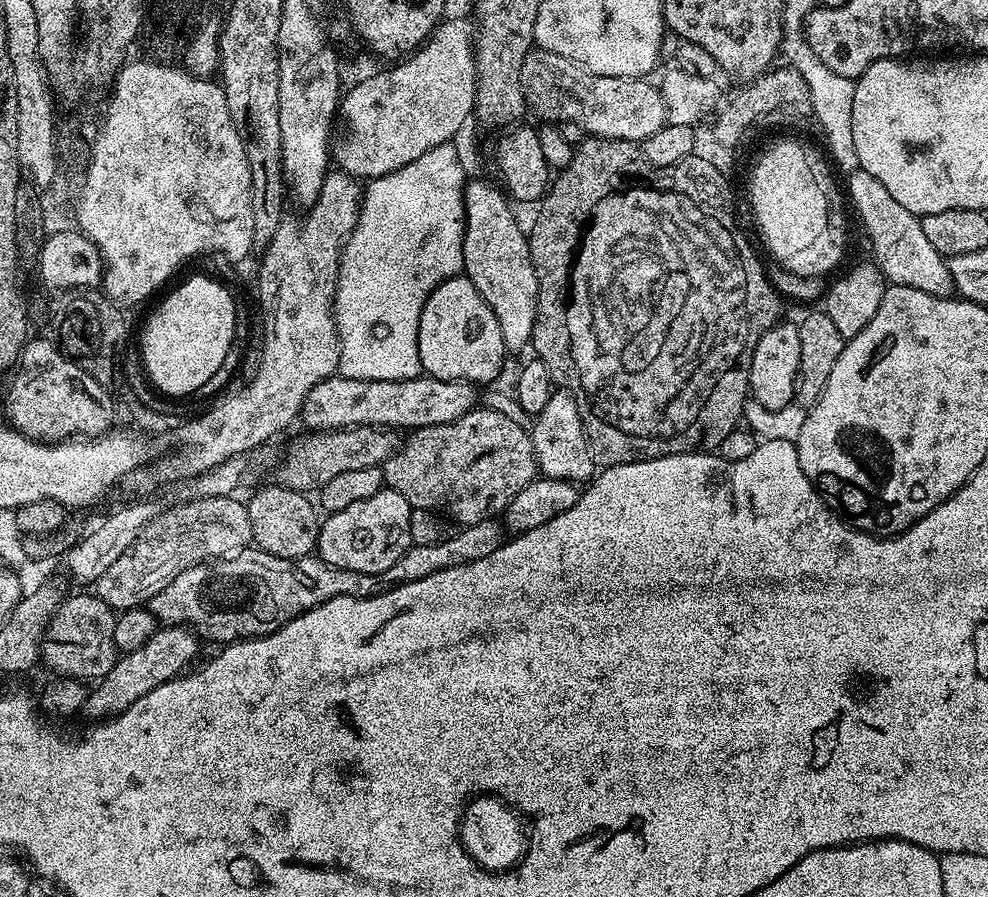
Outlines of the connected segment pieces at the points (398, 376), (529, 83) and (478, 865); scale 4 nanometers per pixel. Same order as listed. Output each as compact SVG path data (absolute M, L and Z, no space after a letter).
M452 142L434 146L428 153L422 154L416 161L402 166L392 173L376 179L369 179L362 192L358 222L343 248L340 249L340 269L336 283L336 297L332 311L336 313L336 329L340 335L340 367L339 375L358 380L413 380L421 375L420 358L418 356L418 322L422 318L422 306L426 306L426 298L439 284L446 282L451 276L459 276L464 270L462 246L464 245L464 176L465 161L460 160L459 154Z
M542 46L526 54L520 81L524 91L525 105L531 111L533 108L541 116L541 121L555 122L557 125L578 122L578 126L582 126L582 130L588 136L601 136L607 140L643 142L646 138L650 138L650 134L662 130L668 119L660 89L651 79L635 76L614 78L594 74L578 66L578 62L570 62L570 58L562 58L562 54L550 54Z
M472 788L472 792L460 800L460 808L456 808L452 840L456 840L456 848L460 848L464 860L468 860L476 872L484 872L484 876L512 876L512 872L520 872L528 856L532 856L538 842L538 821L533 812L528 812L528 806L508 800L506 792Z

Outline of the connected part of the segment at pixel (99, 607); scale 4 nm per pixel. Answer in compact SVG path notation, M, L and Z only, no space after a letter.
M80 590L77 596L61 599L60 608L52 615L48 631L40 645L43 667L56 672L57 677L72 676L85 682L99 682L118 659L114 642L114 622L117 613L102 598Z

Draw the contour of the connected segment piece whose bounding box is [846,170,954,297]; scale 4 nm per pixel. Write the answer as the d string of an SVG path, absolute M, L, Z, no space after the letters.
M857 170L851 173L847 180L847 199L848 196L852 199L852 204L856 207L856 212L860 215L860 220L864 223L865 230L868 231L868 240L872 243L872 252L876 255L874 263L883 272L885 281L889 285L901 284L902 286L910 286L914 290L922 290L931 296L951 297L954 289L947 261L938 250L934 250L934 246L930 246L930 241L927 240L926 234L922 234L920 217L915 216L910 210L906 210L906 206L902 206L902 202L897 202L895 198L890 198L890 190L886 190L886 186L882 186L882 182L878 182L878 178L874 178L874 174L866 174L863 170Z

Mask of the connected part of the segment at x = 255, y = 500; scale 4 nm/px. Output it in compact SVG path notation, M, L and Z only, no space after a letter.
M270 484L260 489L251 499L248 498L246 503L253 545L276 557L300 559L311 555L316 549L320 516L315 503L309 500L305 493L277 484Z

